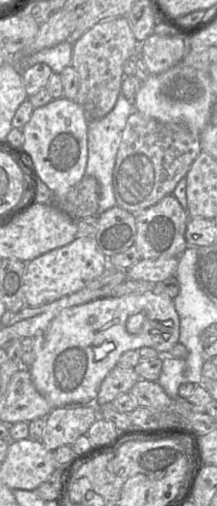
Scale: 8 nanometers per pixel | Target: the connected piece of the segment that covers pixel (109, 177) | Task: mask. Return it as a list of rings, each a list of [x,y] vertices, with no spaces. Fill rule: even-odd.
[[[120,92],[115,106],[106,116],[97,120],[90,120],[88,123],[88,160],[85,174],[94,177],[100,186],[98,214],[117,205],[113,190],[113,170],[122,131],[133,111],[133,102]]]

